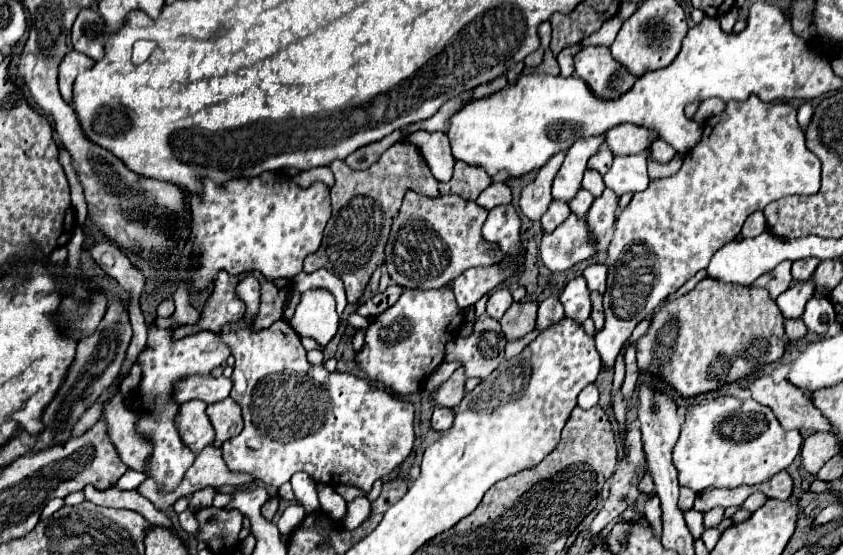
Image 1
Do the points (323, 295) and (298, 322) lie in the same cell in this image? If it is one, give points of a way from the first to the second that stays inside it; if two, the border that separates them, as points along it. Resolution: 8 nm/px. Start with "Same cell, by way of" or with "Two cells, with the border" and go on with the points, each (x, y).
Same cell, by way of (316, 314)

